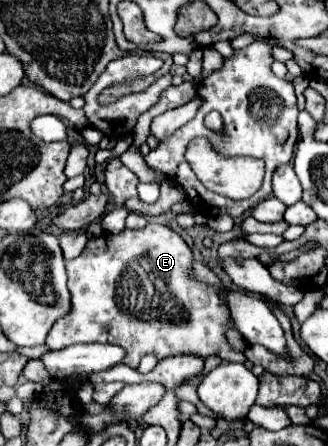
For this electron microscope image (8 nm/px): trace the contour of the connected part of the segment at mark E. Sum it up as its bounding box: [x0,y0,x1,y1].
[46,224,244,368]

